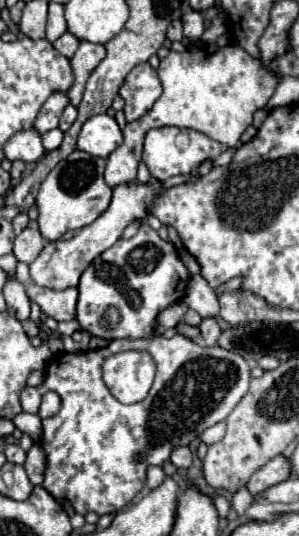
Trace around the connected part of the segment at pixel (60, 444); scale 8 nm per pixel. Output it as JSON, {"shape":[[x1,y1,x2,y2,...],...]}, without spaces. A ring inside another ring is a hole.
{"shape":[[174,334,172,338,158,336,154,340,114,340,102,350,54,354,46,368,44,382,36,388,24,388,20,396,22,410,32,414,38,414,40,398,48,390,58,392,62,398,60,412,52,418,42,420,42,450,46,454,46,472,42,486,54,498,70,500,76,514,114,514,130,504,132,498,146,486,146,472,150,466,162,466,170,458,170,452,174,448,188,446,192,440,200,438,206,428,224,420,248,392,248,384,250,366,240,354,224,350,220,346,200,346,190,338,184,338,182,334],[126,350,146,350,156,362,154,388,150,388,148,396,142,402,130,406,118,402,102,380,102,362]]}

